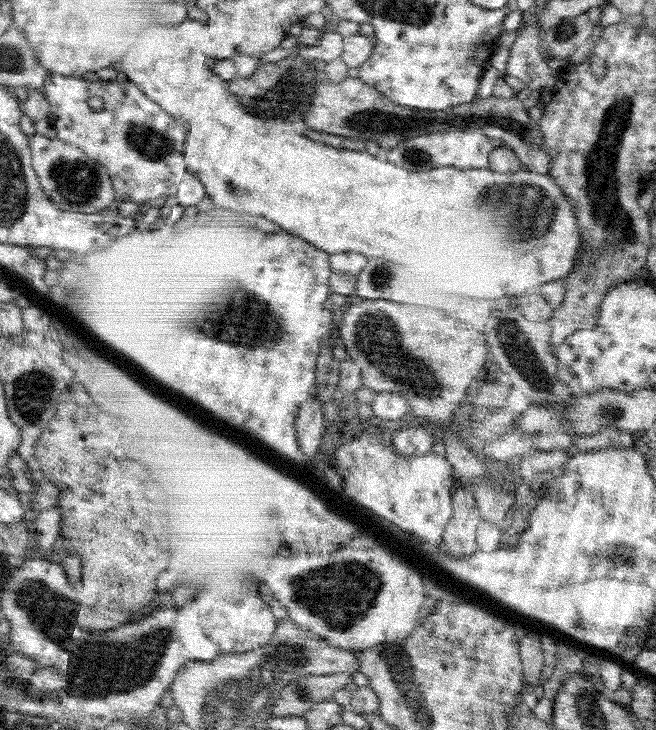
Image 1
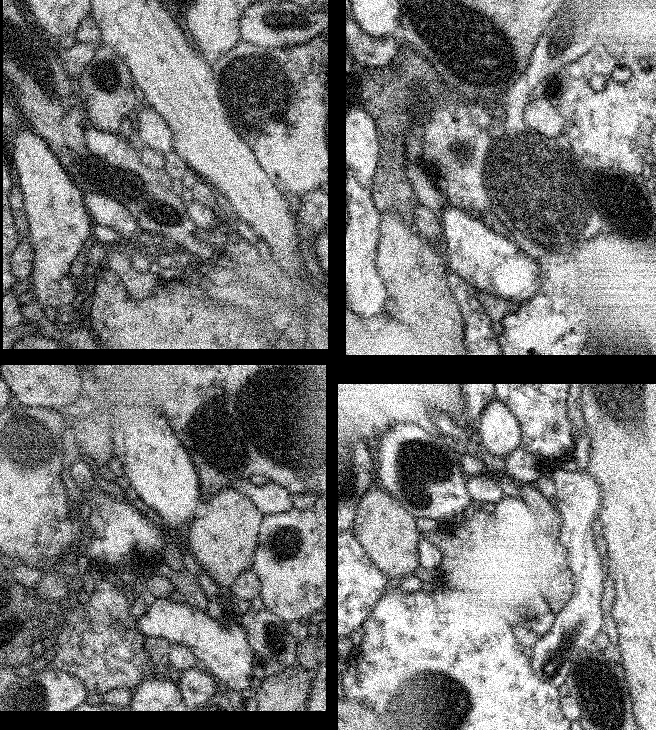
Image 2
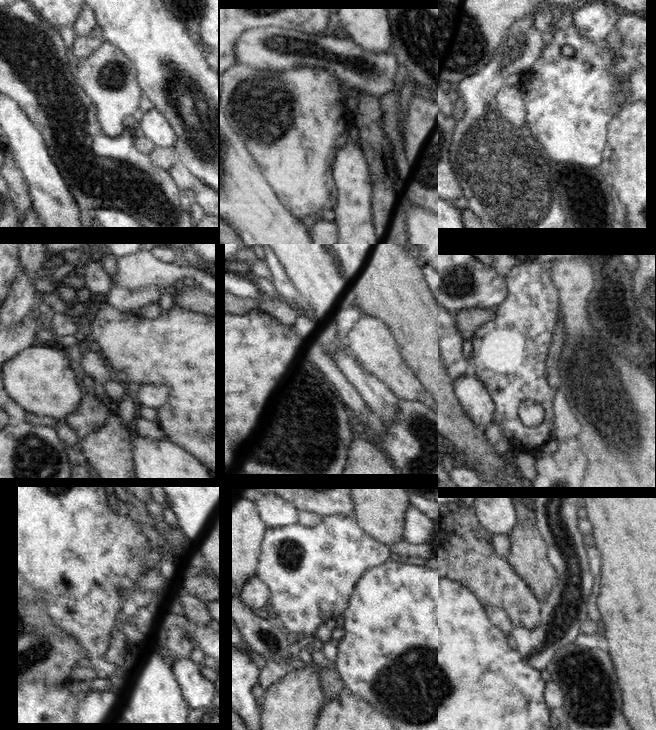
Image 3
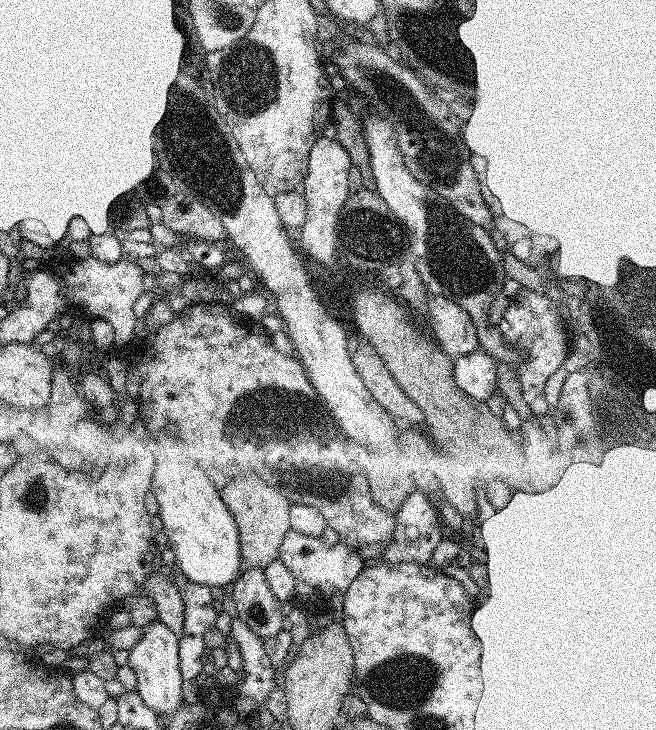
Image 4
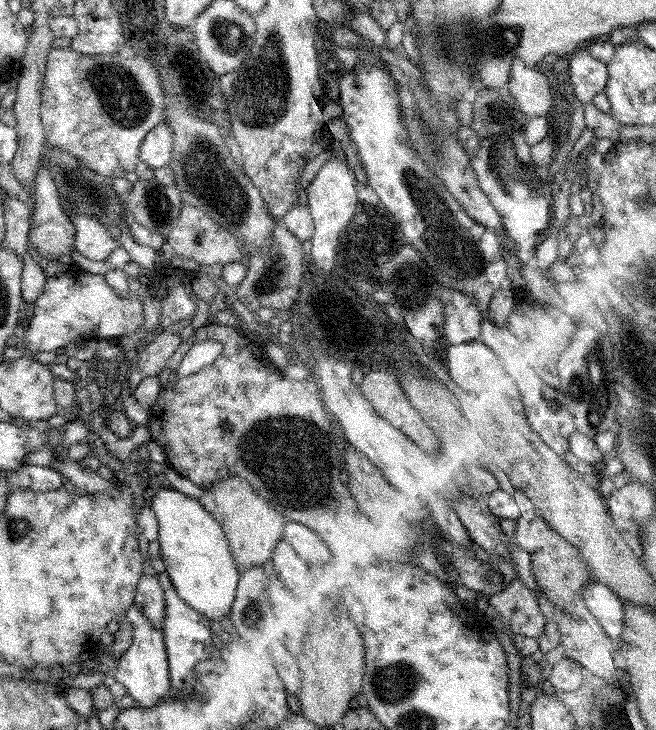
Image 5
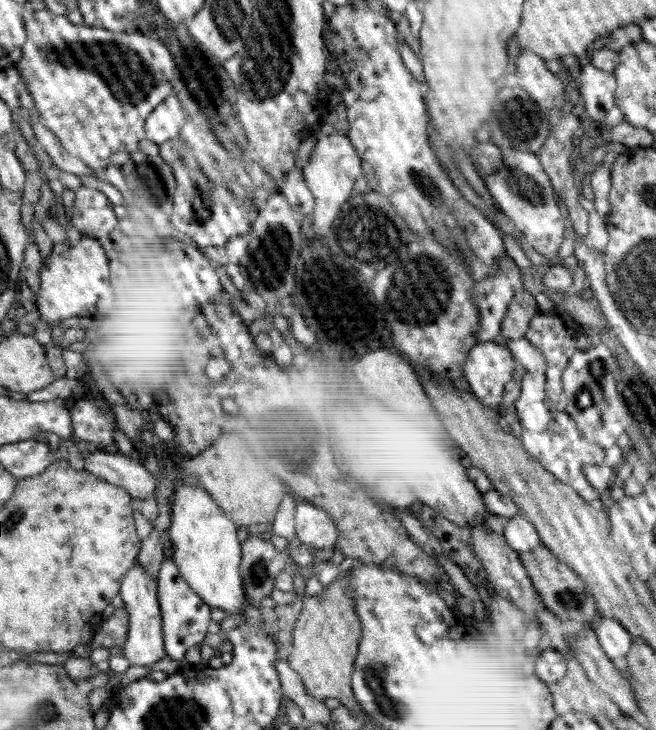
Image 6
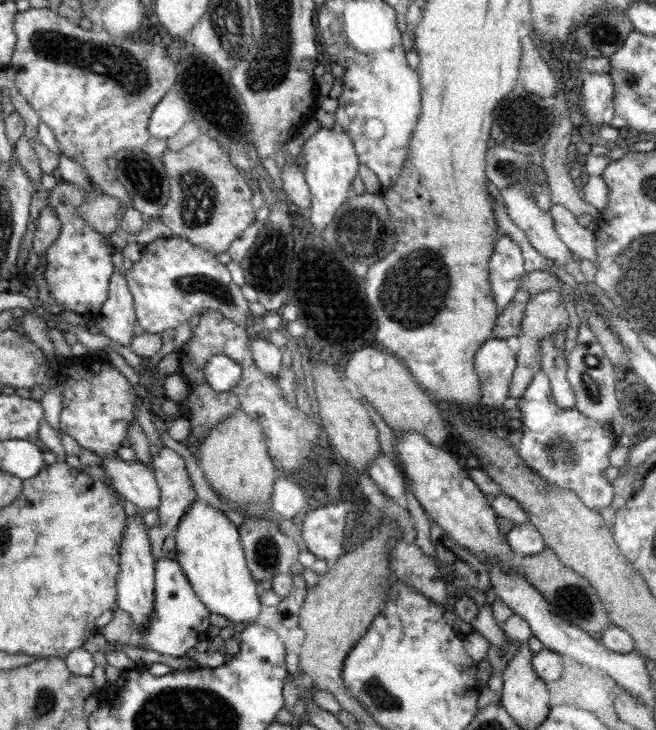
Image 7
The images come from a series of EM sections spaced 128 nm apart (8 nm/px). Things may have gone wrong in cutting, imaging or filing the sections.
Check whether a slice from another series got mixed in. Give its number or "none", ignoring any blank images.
1

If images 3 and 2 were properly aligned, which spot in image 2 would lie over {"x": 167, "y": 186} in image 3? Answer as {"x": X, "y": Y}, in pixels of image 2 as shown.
{"x": 160, "y": 181}

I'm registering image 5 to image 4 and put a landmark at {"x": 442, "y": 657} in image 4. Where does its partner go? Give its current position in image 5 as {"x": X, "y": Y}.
{"x": 445, "y": 661}

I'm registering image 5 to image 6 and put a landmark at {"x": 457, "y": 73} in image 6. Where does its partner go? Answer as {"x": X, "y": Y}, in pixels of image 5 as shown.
{"x": 444, "y": 68}

